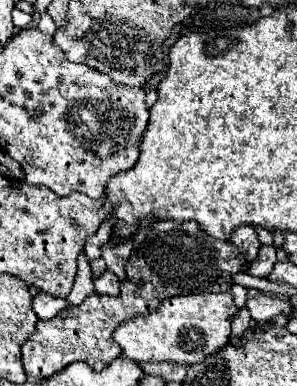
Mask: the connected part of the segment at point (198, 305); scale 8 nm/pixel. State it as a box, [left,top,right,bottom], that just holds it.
[114,290,238,364]

